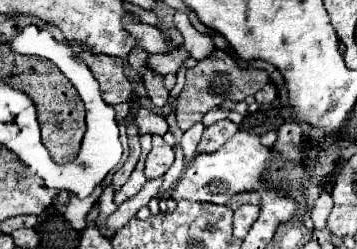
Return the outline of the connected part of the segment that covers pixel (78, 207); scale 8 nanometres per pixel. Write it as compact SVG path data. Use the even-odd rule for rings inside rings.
M98 185L91 196L87 198L77 198L77 196L71 196L69 198L69 204L67 204L67 210L65 210L65 218L67 222L75 228L75 230L83 230L85 228L85 214L91 210L91 206L99 200L99 194L103 190L102 185Z

